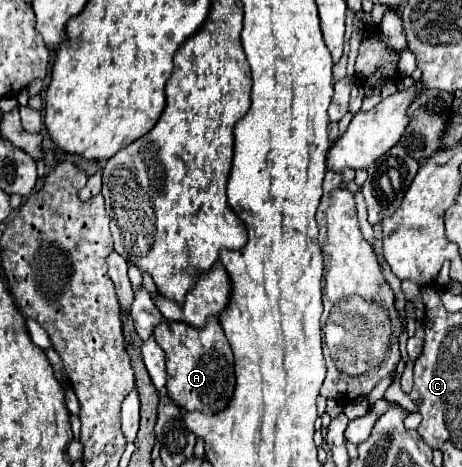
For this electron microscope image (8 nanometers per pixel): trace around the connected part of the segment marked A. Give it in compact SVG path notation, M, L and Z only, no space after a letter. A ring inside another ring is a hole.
M210 316L202 328L194 328L184 322L160 322L154 328L154 338L166 354L168 396L186 410L200 410L206 414L216 414L216 410L224 410L230 400L230 392L234 392L234 358L232 358L230 344L224 336L224 330L222 330L218 318Z

